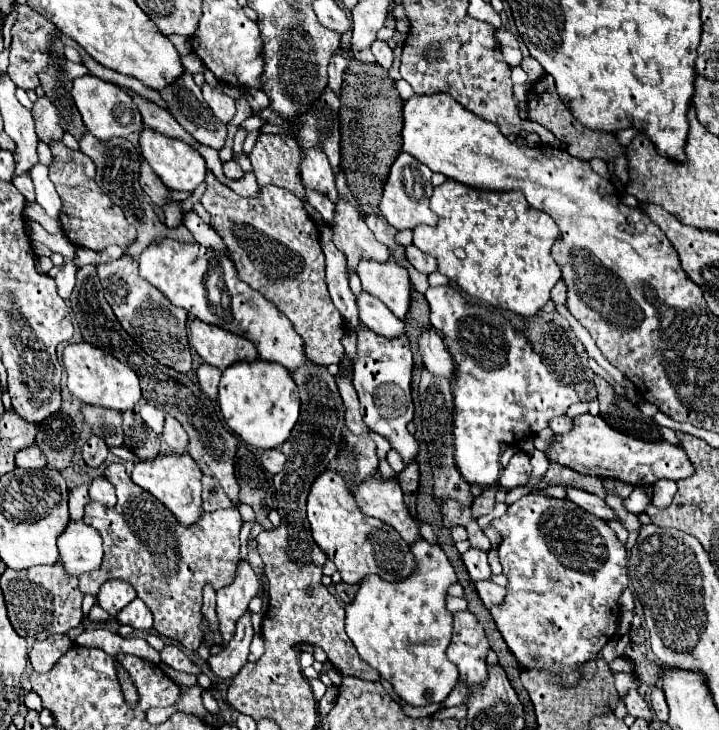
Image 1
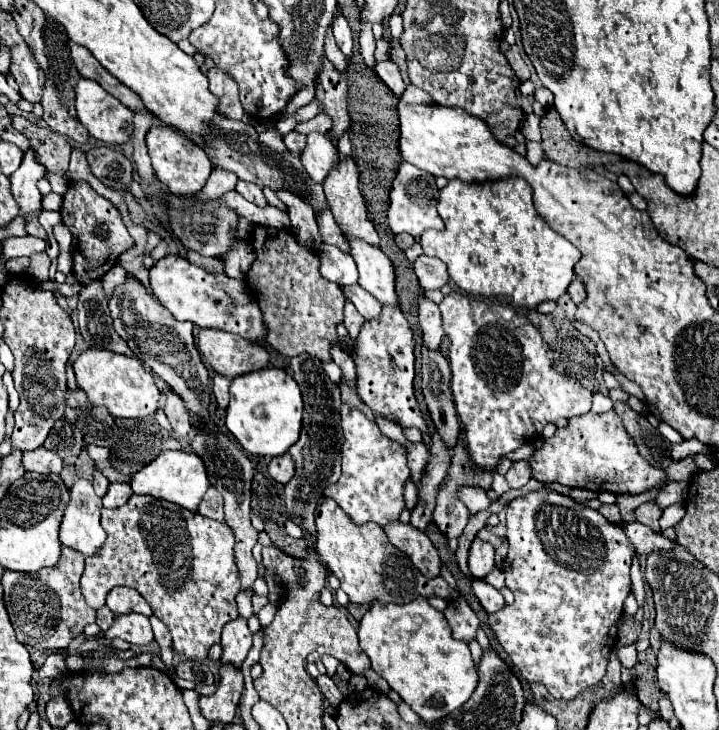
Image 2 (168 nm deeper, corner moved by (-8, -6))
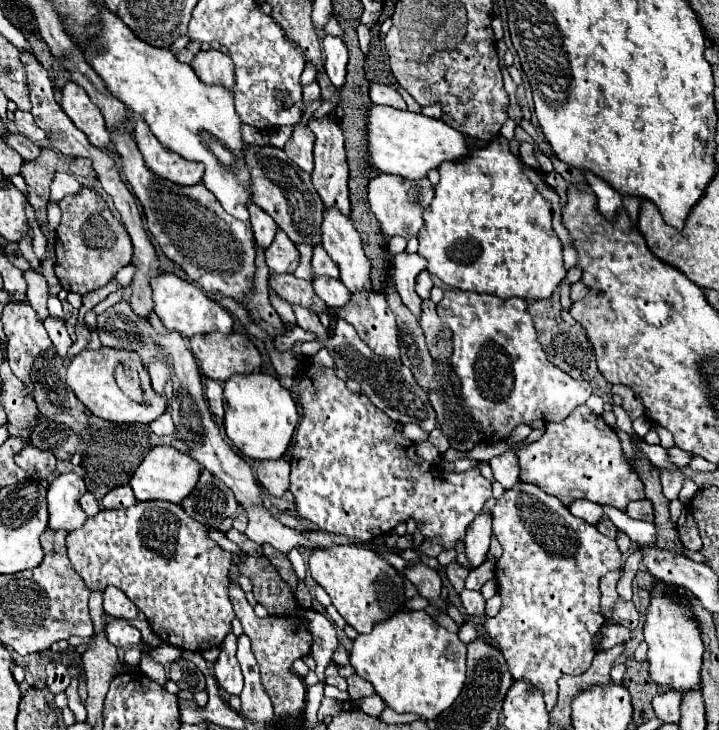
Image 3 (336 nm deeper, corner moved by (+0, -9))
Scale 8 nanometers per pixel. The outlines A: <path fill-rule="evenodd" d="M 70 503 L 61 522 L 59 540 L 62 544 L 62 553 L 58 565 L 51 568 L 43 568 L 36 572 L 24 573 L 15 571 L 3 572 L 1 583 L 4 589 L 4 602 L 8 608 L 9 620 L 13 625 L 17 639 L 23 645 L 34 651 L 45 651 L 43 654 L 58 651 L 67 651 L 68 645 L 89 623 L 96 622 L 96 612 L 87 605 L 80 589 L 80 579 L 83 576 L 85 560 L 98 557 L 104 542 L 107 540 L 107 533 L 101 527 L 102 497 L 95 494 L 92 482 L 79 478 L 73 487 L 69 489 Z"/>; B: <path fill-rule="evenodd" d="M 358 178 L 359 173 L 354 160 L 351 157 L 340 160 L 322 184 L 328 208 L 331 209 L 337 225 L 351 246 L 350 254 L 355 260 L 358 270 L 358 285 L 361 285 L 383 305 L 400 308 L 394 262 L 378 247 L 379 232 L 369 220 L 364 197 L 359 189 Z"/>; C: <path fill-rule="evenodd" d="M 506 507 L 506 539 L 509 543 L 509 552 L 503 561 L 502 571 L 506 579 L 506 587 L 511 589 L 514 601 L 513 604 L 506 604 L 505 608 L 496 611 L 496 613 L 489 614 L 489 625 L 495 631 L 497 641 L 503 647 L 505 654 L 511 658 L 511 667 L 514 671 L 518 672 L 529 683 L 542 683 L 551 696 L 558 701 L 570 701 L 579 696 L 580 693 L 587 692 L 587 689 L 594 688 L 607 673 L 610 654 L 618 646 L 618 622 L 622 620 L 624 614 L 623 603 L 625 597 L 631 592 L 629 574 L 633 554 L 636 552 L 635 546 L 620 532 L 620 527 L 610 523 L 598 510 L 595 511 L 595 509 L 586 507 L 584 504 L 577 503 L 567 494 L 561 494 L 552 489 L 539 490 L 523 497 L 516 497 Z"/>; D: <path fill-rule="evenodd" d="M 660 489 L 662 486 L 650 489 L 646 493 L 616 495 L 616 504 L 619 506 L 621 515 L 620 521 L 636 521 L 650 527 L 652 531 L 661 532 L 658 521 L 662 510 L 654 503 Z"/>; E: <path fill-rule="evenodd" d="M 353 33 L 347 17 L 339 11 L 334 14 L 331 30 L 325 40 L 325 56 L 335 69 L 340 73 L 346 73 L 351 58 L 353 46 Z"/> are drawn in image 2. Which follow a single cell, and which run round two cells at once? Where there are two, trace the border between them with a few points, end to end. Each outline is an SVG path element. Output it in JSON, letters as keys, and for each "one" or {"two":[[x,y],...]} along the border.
{"A":{"two":[[62,546],[72,548],[84,560]]},"B":{"two":[[348,240],[361,239],[368,244],[377,246]]},"C":"one","D":{"two":[[653,501],[643,502],[633,511],[633,516],[636,520]]},"E":{"two":[[331,29],[334,41],[348,59]]}}

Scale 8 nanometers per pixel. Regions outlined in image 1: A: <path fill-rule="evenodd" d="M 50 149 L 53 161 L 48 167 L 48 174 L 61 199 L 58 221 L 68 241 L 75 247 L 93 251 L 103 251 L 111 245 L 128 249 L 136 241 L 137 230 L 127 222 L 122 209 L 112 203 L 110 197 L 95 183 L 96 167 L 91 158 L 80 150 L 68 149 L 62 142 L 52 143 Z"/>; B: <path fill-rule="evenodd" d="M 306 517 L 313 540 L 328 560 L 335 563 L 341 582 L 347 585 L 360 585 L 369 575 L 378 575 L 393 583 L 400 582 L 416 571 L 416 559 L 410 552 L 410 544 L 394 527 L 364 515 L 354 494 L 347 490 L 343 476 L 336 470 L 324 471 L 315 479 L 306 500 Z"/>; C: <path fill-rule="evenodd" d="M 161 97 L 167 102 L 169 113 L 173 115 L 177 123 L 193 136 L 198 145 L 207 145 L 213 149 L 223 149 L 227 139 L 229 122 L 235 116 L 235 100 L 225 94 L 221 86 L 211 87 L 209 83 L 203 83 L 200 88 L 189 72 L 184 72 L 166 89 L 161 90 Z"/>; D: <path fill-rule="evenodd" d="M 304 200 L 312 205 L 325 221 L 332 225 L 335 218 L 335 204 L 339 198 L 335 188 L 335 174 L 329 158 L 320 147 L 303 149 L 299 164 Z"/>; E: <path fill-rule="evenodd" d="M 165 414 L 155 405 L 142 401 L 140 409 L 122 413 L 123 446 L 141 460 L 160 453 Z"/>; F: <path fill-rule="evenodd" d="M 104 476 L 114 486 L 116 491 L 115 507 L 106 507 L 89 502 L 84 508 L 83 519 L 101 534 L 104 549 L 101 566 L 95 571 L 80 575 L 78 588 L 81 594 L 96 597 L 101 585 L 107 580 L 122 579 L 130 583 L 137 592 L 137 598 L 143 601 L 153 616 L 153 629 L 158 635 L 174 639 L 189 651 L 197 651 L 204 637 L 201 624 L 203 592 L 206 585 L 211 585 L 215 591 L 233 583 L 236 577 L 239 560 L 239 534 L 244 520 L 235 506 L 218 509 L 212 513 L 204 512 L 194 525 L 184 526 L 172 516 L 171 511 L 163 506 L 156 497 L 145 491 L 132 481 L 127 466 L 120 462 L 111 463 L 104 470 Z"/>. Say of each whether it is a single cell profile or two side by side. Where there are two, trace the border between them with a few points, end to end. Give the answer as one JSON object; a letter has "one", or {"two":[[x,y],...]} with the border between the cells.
{"A":"one","B":"one","C":{"two":[[201,88],[201,94],[206,104],[221,121],[228,125]]},"D":{"two":[[302,182],[324,194],[333,204]]},"E":{"two":[[140,409],[139,413],[142,420],[160,436]]},"F":"one"}

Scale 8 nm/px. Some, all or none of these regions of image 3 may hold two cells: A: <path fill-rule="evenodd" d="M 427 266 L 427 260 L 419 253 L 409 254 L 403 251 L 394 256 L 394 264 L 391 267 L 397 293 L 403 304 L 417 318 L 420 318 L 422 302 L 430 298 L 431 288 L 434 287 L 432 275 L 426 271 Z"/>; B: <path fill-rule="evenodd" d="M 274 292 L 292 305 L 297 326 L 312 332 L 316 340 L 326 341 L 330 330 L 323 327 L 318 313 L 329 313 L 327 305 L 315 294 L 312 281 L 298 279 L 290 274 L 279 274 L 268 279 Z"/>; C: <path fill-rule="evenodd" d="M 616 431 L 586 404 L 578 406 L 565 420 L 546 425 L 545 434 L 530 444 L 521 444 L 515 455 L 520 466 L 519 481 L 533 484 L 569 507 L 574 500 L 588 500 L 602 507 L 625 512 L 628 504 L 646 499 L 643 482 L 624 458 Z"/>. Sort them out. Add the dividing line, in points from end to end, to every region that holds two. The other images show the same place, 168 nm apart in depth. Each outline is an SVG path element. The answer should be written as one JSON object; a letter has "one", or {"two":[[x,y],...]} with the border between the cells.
{"A":{"two":[[425,271],[415,279],[413,286],[414,292],[423,300]]},"B":{"two":[[292,305],[300,304],[317,313]]},"C":"one"}

